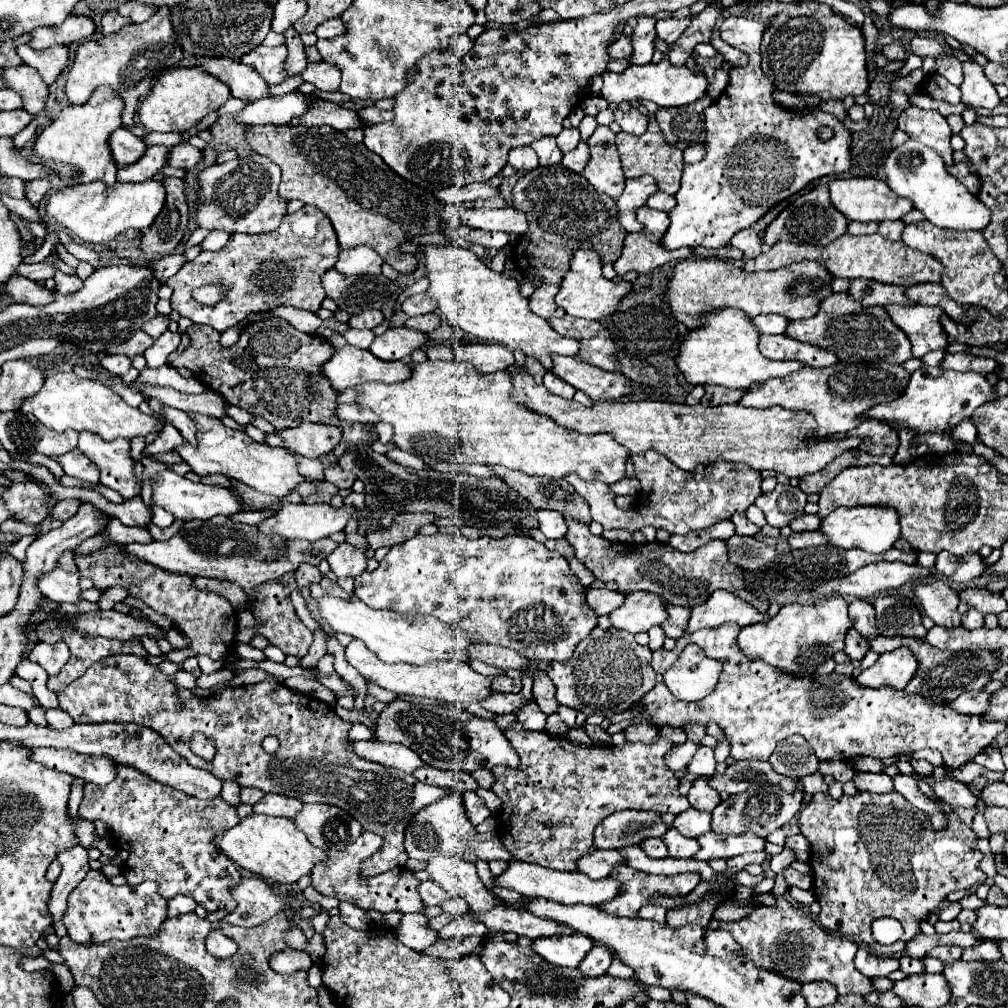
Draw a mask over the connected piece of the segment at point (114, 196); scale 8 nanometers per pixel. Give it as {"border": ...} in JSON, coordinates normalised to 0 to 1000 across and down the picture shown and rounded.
{"border":[[[95,179],[52,192],[46,202],[46,216],[48,220],[62,220],[62,224],[69,228],[71,236],[81,242],[105,242],[127,226],[149,226],[163,202],[165,188],[157,179],[145,179],[141,183],[115,181],[115,185],[105,185],[103,181]]]}

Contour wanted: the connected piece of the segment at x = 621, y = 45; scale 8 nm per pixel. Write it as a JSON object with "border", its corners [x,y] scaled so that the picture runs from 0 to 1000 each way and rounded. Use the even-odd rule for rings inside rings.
{"border":[[[617,33],[615,40],[611,40],[607,46],[603,46],[607,58],[623,58],[628,52],[626,38]]]}

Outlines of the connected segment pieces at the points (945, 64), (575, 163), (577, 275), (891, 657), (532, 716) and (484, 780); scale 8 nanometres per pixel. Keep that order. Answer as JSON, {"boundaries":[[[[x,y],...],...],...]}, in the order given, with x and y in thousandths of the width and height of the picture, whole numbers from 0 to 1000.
{"boundaries":[[[[931,56],[929,58],[929,71],[948,85],[952,85],[956,79],[954,63],[952,63],[952,60],[946,60],[946,56]]],[[[577,139],[565,153],[562,153],[560,155],[560,159],[558,159],[558,163],[560,165],[563,165],[567,171],[577,171],[579,167],[581,167],[581,163],[585,161],[583,159],[585,157],[585,149],[583,149],[583,141],[581,139]]],[[[573,248],[569,252],[563,272],[560,274],[560,278],[556,282],[552,302],[558,304],[562,308],[562,312],[565,312],[565,313],[581,315],[581,317],[599,317],[601,313],[611,310],[615,298],[621,292],[625,292],[625,288],[627,288],[627,284],[623,280],[609,282],[607,278],[601,278],[597,274],[597,260],[589,248]]],[[[895,641],[885,647],[873,649],[869,659],[859,663],[849,673],[849,677],[855,681],[863,681],[863,683],[873,683],[877,679],[885,683],[897,683],[907,673],[909,665],[911,665],[909,651],[905,649],[903,643]]],[[[522,698],[522,702],[518,702],[518,706],[512,706],[514,716],[528,726],[538,726],[542,722],[542,708],[532,700],[532,698]]],[[[474,764],[474,766],[468,768],[468,772],[474,776],[476,782],[482,782],[482,784],[486,784],[488,778],[490,778],[490,772],[488,772],[486,764]]]]}

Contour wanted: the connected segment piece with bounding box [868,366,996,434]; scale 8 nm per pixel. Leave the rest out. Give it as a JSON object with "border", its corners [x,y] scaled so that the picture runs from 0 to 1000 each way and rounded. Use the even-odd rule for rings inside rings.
{"border":[[[915,363],[913,367],[905,371],[899,389],[891,397],[863,405],[861,413],[867,417],[881,417],[881,419],[889,419],[901,425],[909,425],[913,431],[937,429],[952,421],[956,415],[962,415],[970,403],[986,395],[988,395],[988,385],[980,379],[978,371],[946,369],[946,367],[937,367],[937,365]]]}

